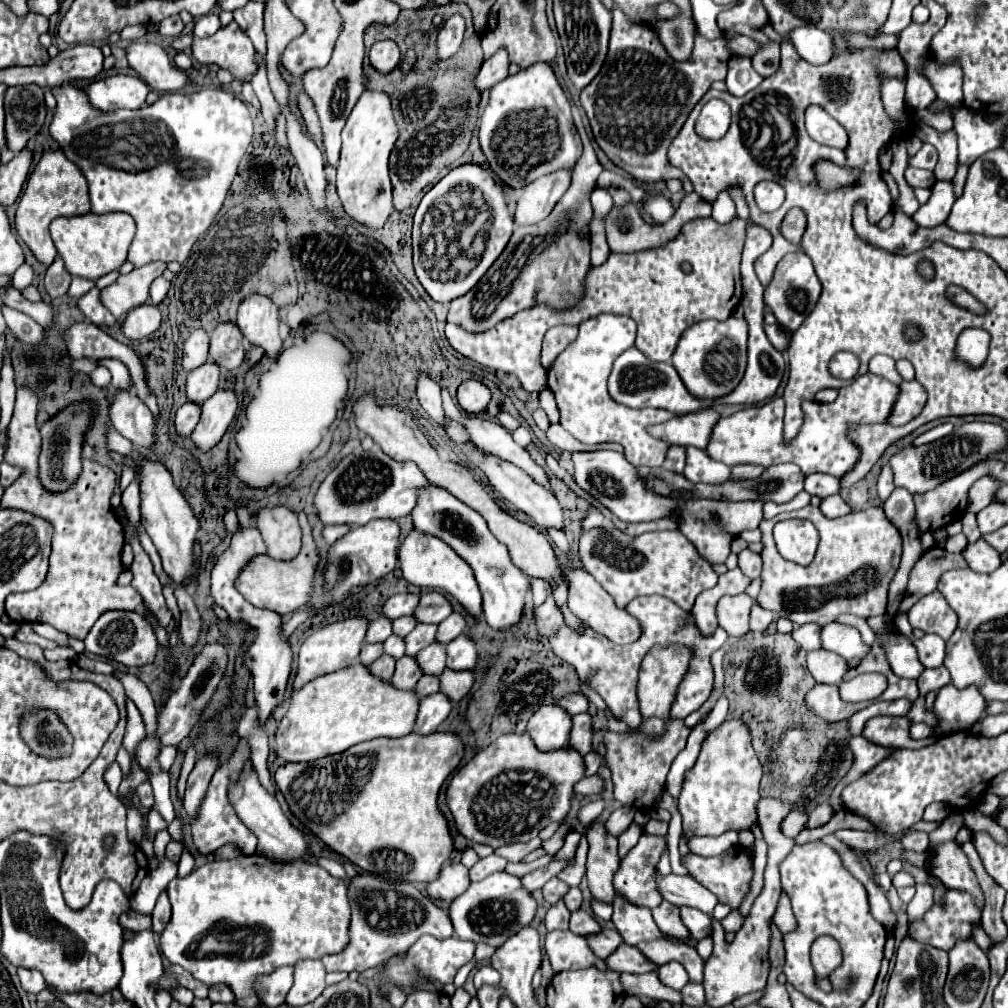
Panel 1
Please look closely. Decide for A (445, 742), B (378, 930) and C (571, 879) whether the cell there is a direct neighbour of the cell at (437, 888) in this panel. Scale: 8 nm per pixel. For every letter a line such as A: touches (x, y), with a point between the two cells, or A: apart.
A: touches (437, 874)
B: touches (432, 900)
C: apart

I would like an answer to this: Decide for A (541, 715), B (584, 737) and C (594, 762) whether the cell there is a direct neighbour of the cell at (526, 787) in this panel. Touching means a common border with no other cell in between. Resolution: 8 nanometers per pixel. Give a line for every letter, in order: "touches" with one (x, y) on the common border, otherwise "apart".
A: touches (538, 748)
B: touches (574, 751)
C: touches (584, 766)

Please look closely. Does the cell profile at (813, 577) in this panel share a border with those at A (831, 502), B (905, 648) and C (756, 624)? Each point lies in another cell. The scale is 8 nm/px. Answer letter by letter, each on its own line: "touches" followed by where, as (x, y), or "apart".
A: touches (832, 517)
B: touches (875, 615)
C: touches (766, 609)

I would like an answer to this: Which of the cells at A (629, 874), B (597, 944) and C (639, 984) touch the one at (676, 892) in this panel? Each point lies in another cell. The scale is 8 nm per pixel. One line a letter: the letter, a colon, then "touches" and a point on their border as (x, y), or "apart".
A: touches (658, 887)
B: apart
C: apart

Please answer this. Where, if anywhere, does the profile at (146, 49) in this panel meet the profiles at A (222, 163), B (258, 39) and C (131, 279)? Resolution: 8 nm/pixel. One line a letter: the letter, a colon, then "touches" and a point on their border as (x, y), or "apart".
A: touches (170, 91)
B: apart
C: apart

